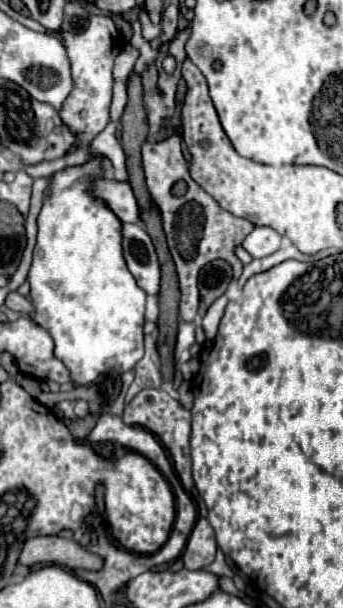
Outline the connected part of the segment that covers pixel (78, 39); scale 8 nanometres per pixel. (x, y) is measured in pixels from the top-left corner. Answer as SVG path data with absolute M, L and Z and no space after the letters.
M91 16L91 24L85 32L81 34L61 32L61 36L65 40L65 48L71 60L71 74L73 74L75 90L69 94L59 114L63 122L73 132L77 132L79 144L89 144L105 128L109 120L111 86L113 86L111 70L113 70L115 56L121 52L121 34L109 16Z

